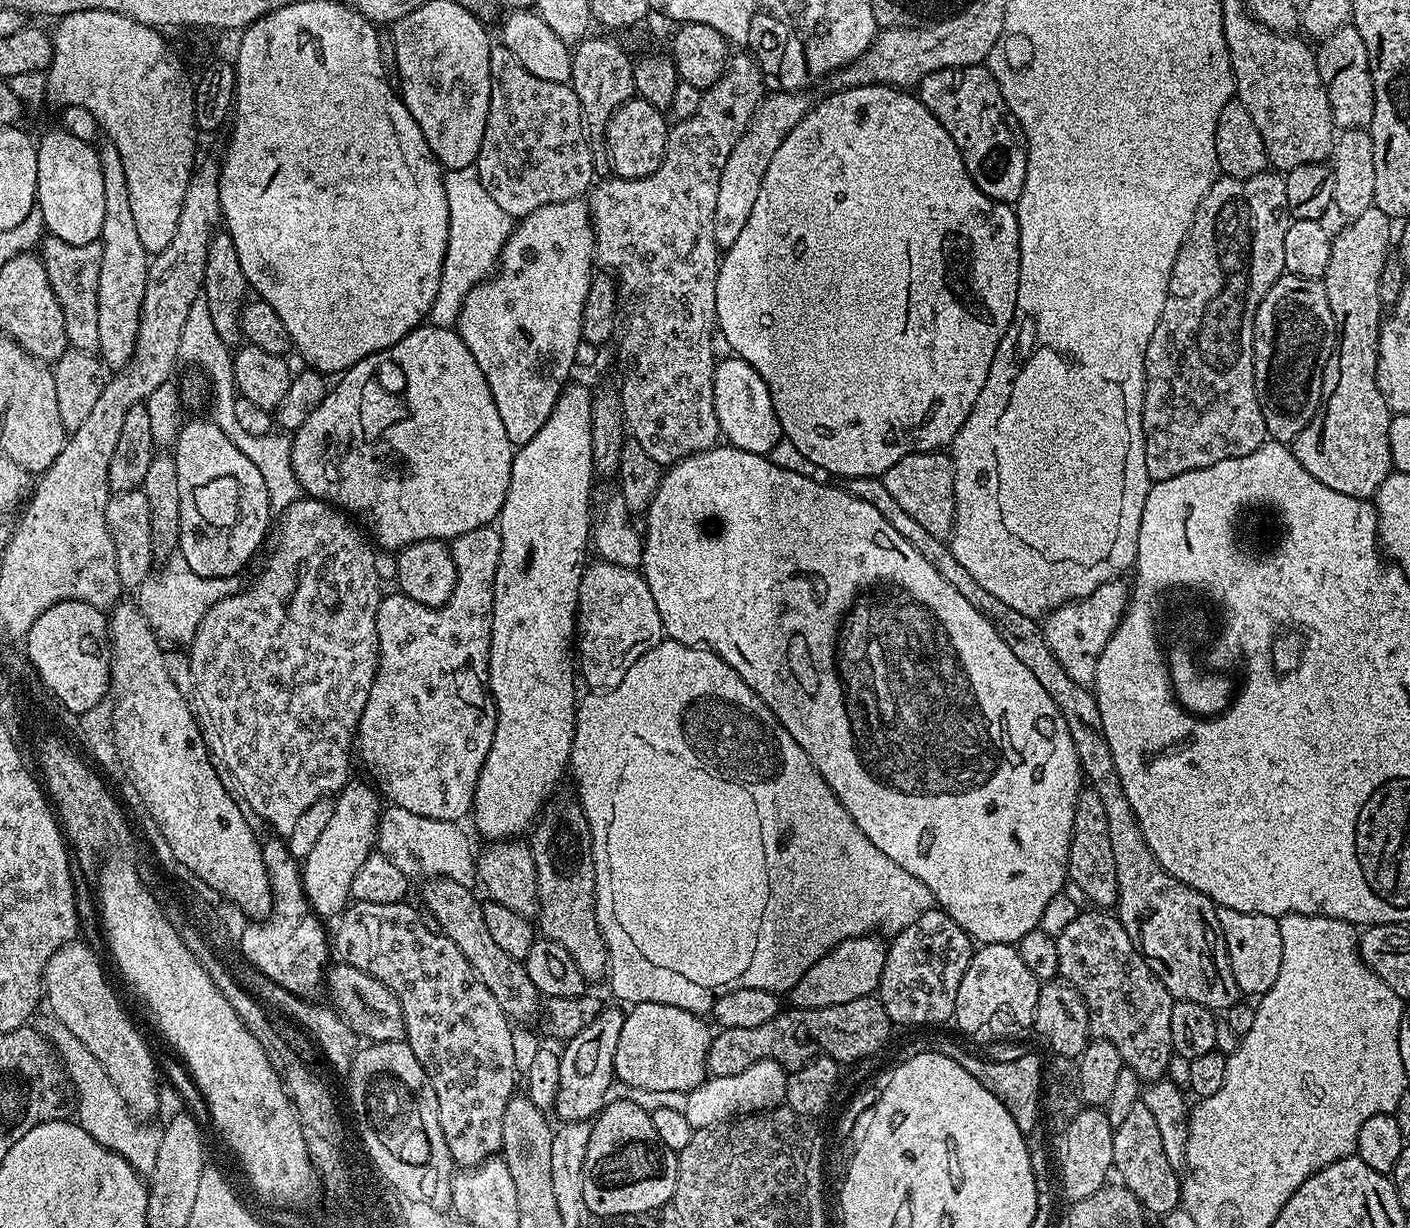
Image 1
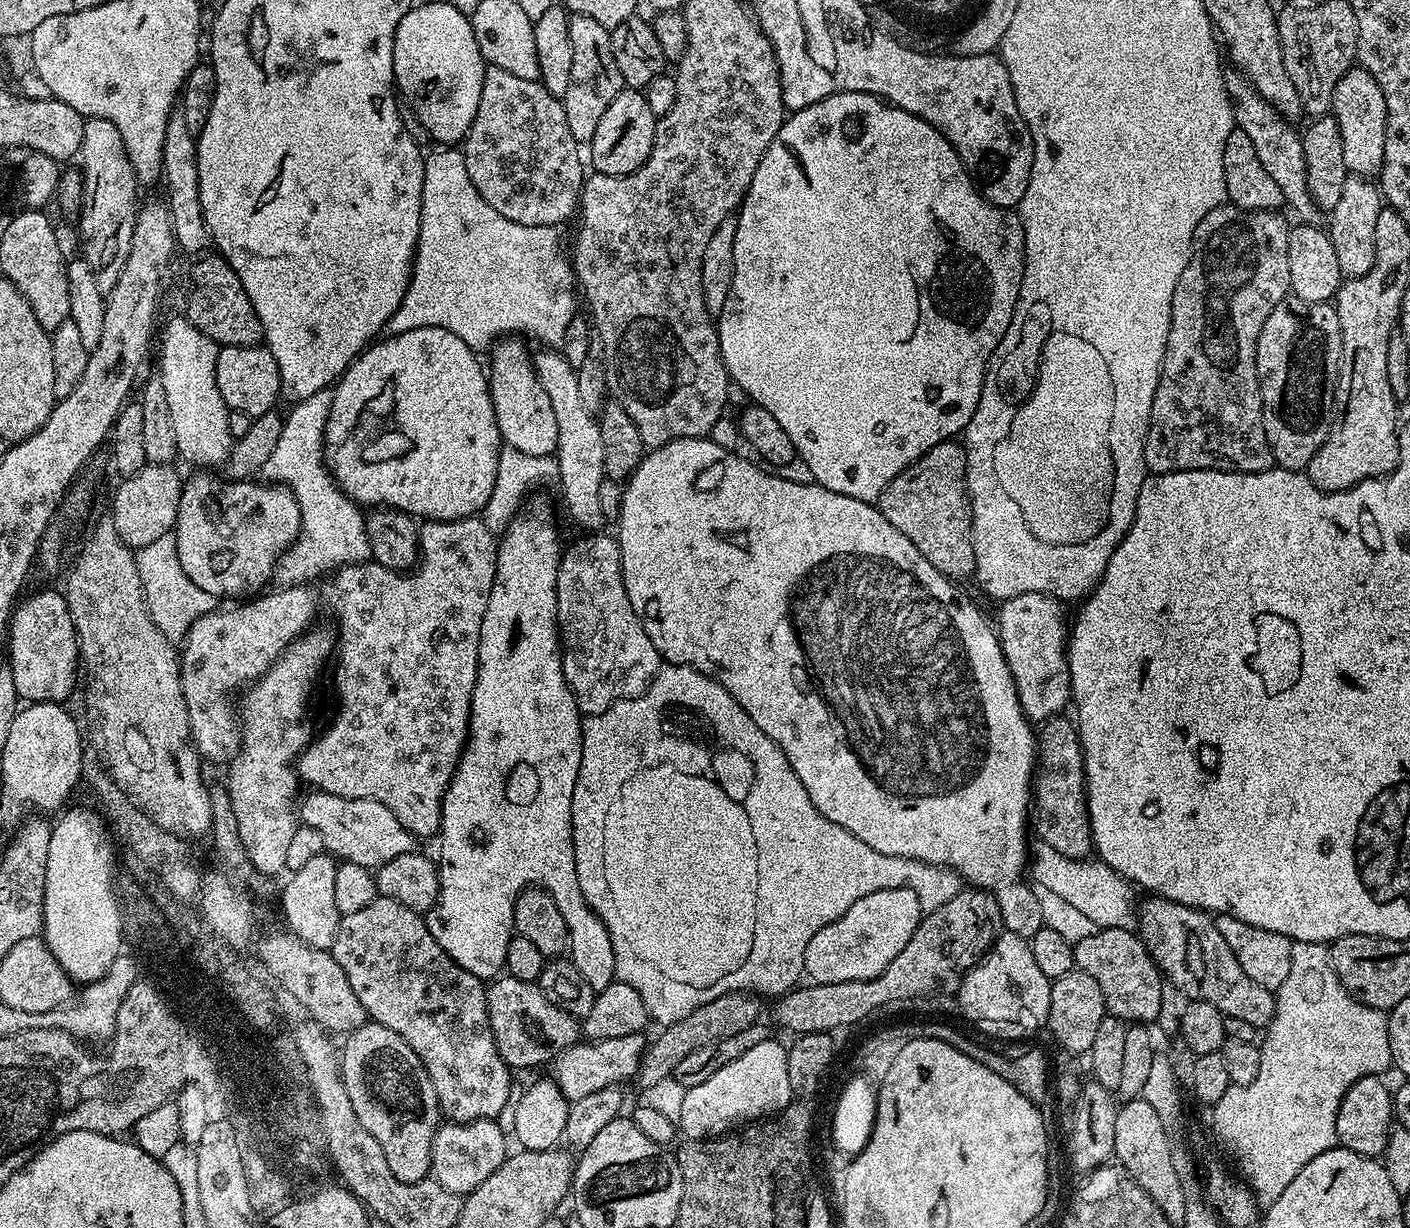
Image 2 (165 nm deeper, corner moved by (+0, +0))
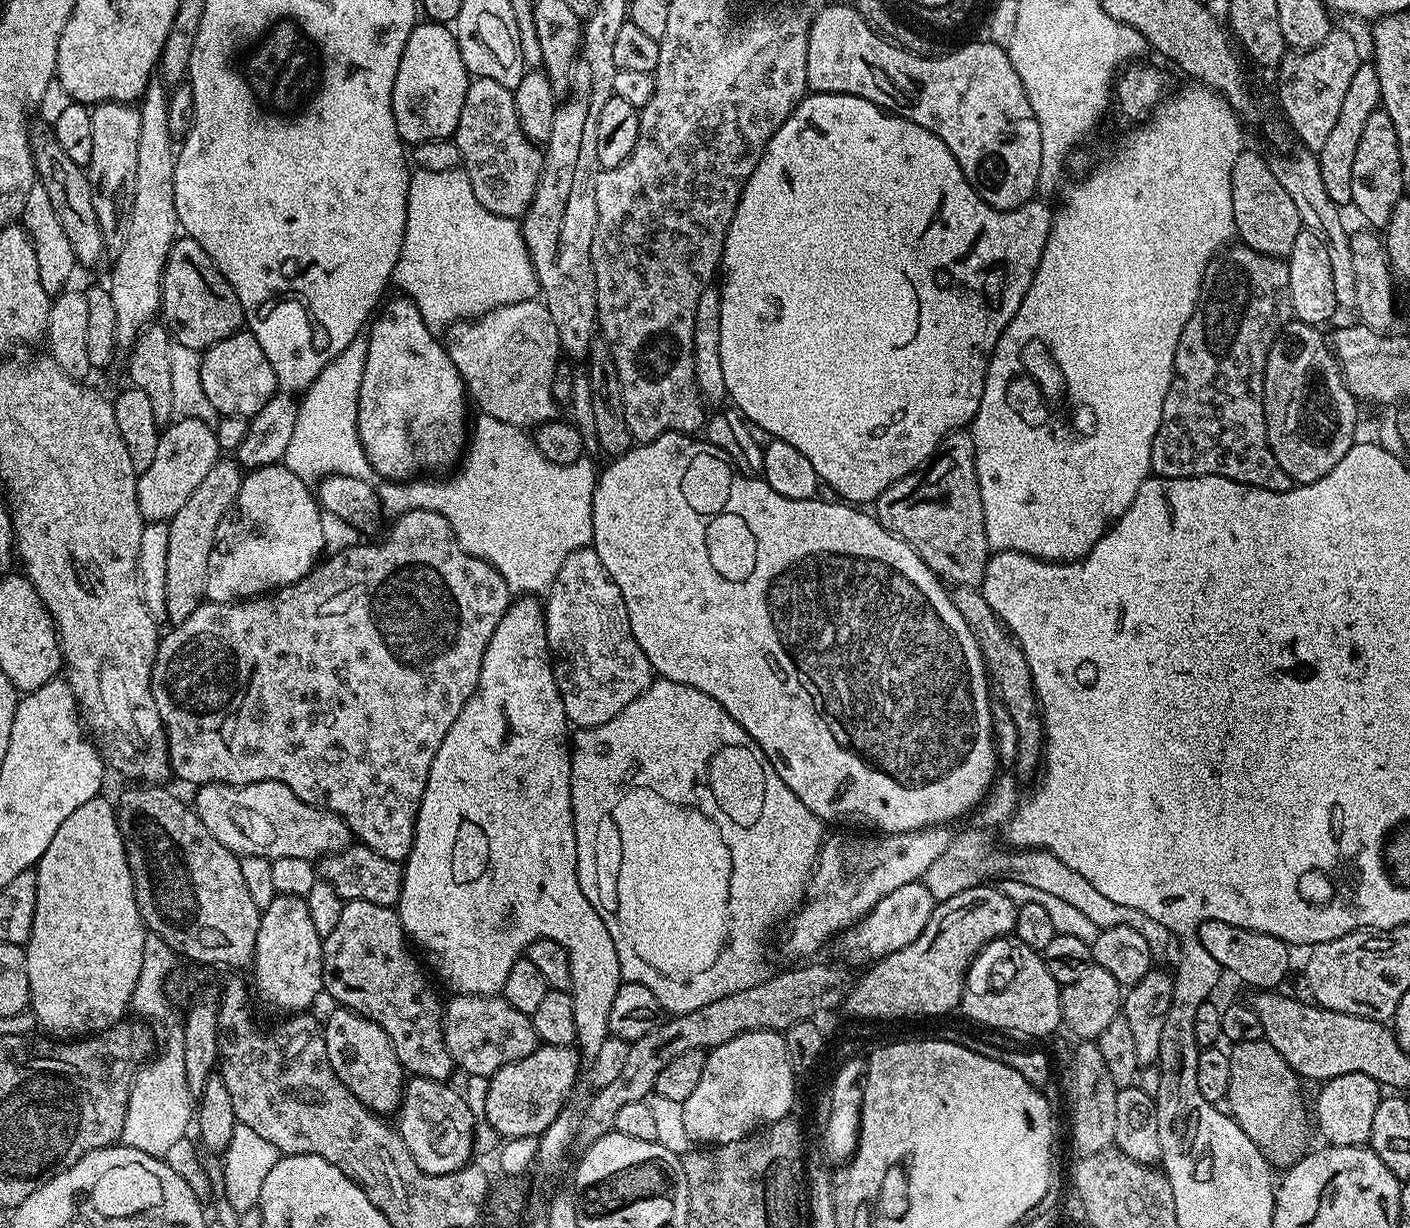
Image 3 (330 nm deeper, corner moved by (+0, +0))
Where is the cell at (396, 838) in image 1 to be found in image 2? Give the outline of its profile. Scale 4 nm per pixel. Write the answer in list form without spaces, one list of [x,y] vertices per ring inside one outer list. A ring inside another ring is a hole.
[[[319,790],[309,791],[309,796],[299,801],[298,820],[303,827],[318,830],[324,843],[324,852],[341,861],[358,862],[373,870],[381,868],[390,858],[406,854],[417,847],[417,837],[408,832],[396,815],[377,800],[342,798]]]

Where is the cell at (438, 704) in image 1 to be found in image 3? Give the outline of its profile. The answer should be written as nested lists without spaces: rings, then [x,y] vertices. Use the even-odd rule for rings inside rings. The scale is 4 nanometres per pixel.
[[[414,509],[395,518],[396,525],[389,530],[385,540],[377,544],[359,542],[336,555],[329,555],[297,584],[288,584],[271,594],[231,604],[202,602],[198,610],[186,618],[186,622],[169,627],[169,632],[161,635],[152,663],[152,697],[164,723],[164,733],[168,739],[168,766],[173,777],[185,780],[191,786],[241,785],[277,780],[290,786],[302,802],[341,816],[353,837],[382,854],[382,858],[403,862],[412,849],[416,815],[430,778],[434,754],[438,754],[438,746],[442,746],[446,730],[454,726],[454,718],[462,714],[462,706],[466,706],[470,694],[474,694],[478,686],[482,658],[490,646],[490,638],[494,638],[494,630],[498,630],[498,622],[502,622],[502,614],[506,614],[510,593],[506,578],[498,574],[493,564],[471,556],[462,548],[452,523],[442,514],[430,509]]]

